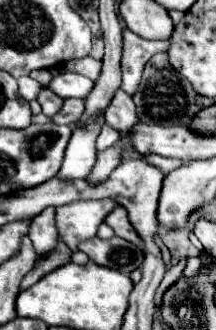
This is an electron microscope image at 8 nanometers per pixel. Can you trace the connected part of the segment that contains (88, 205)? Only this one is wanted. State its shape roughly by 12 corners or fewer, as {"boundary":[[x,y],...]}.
{"boundary":[[113,198],[55,208],[55,228],[71,252],[121,206]]}

